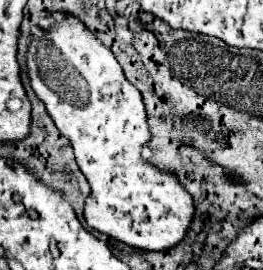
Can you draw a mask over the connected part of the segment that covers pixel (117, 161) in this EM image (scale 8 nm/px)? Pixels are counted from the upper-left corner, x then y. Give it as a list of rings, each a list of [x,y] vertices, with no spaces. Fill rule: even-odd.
[[[64,16],[60,24],[54,24],[50,30],[46,30],[44,38],[32,38],[26,62],[36,96],[44,100],[56,128],[70,140],[76,164],[90,182],[92,192],[86,198],[84,208],[86,224],[140,250],[162,252],[180,244],[194,218],[194,200],[178,182],[178,176],[174,172],[160,170],[142,158],[142,148],[150,140],[146,106],[142,102],[140,90],[126,80],[124,70],[114,54],[100,40],[96,40],[80,20]]]

